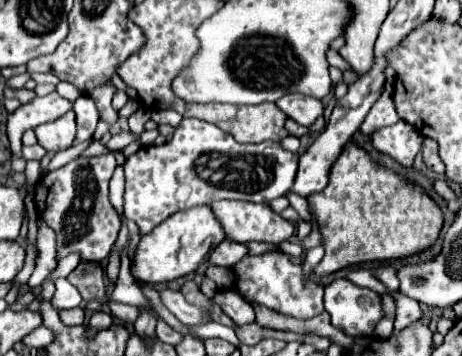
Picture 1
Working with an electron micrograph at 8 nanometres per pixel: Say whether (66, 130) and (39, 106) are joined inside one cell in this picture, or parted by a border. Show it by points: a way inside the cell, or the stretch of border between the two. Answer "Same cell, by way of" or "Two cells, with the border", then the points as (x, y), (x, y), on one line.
Two cells, with the border (34, 129), (38, 127), (38, 125), (49, 123), (50, 121), (55, 121), (58, 117), (64, 116), (64, 113), (67, 113), (69, 110), (73, 110)

